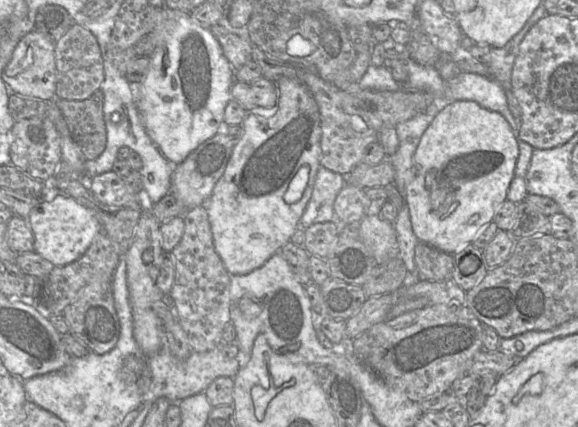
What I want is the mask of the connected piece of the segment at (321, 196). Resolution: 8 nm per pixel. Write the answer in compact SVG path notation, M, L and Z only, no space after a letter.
M319 167L312 195L300 220L303 230L316 223L335 220L334 201L345 185L343 175Z

